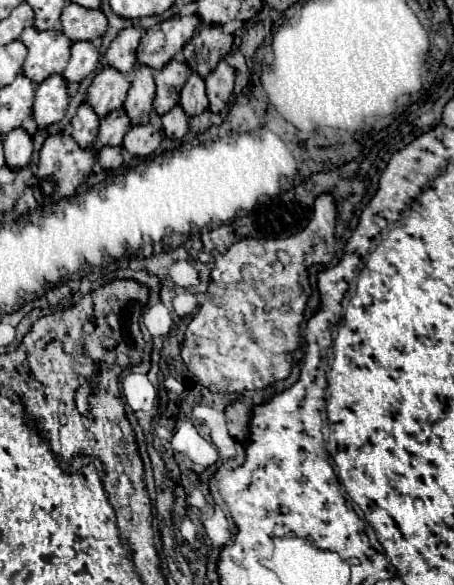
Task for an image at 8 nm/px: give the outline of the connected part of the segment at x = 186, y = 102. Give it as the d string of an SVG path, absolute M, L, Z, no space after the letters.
M196 73L190 75L186 81L182 93L180 93L180 105L188 117L200 115L208 109L208 97L206 97L206 85L204 79L196 77Z

